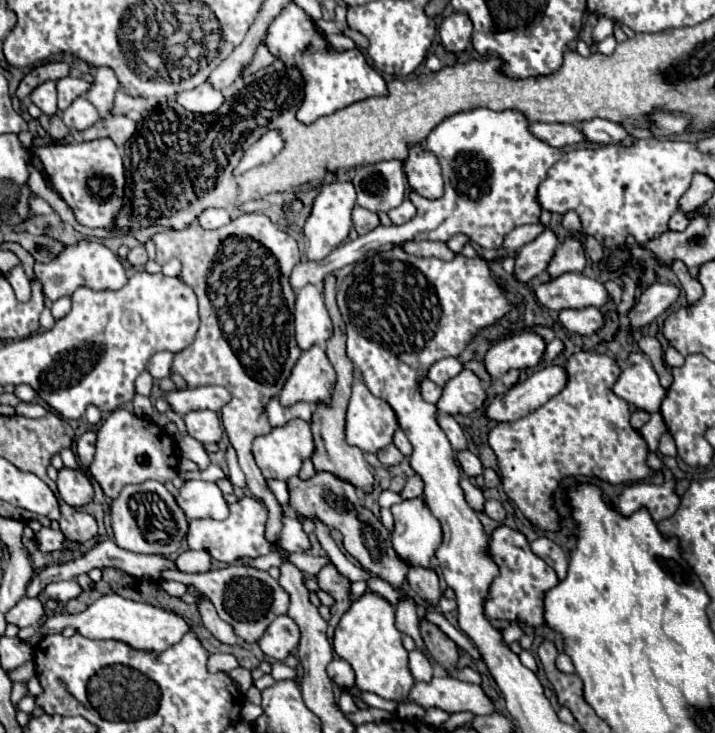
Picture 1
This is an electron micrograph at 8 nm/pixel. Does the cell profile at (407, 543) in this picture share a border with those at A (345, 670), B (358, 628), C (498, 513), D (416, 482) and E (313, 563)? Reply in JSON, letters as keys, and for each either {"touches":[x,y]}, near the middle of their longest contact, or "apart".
{"A":"apart","B":"apart","C":"apart","D":{"touches":[413,498]},"E":"apart"}

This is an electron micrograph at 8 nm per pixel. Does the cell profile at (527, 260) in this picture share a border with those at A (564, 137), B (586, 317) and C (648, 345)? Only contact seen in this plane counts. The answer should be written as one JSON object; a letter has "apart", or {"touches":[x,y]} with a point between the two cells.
{"A":"apart","B":"apart","C":"apart"}

